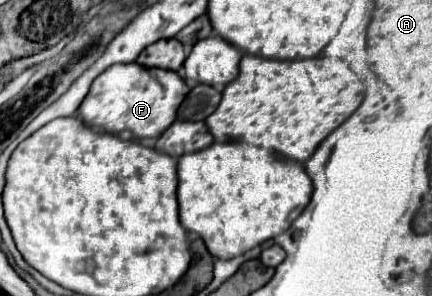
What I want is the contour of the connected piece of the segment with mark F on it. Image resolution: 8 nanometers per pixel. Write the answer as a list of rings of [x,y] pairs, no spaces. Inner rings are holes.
[[[136,62],[116,64],[92,82],[78,114],[88,126],[98,126],[108,134],[130,130],[138,138],[158,138],[176,120],[176,110],[188,92],[190,88],[176,72],[162,68],[142,68]]]

